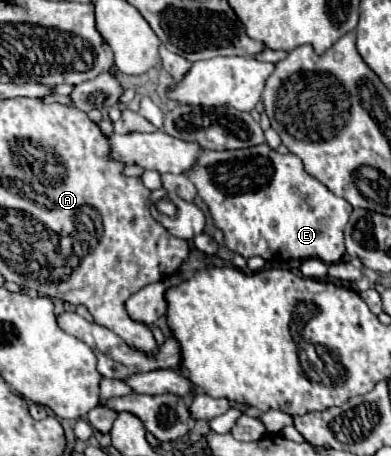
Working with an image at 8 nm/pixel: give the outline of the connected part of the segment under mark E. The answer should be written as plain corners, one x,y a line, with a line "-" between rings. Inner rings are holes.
268,144
252,146
246,150
206,150
198,164
188,172
198,194
208,204
216,226
224,232
224,244
230,252
244,258
262,256
266,260
308,260
318,258
326,264
340,262
344,256
344,226
352,206
332,194
324,184
306,174
302,160
294,154
278,154

